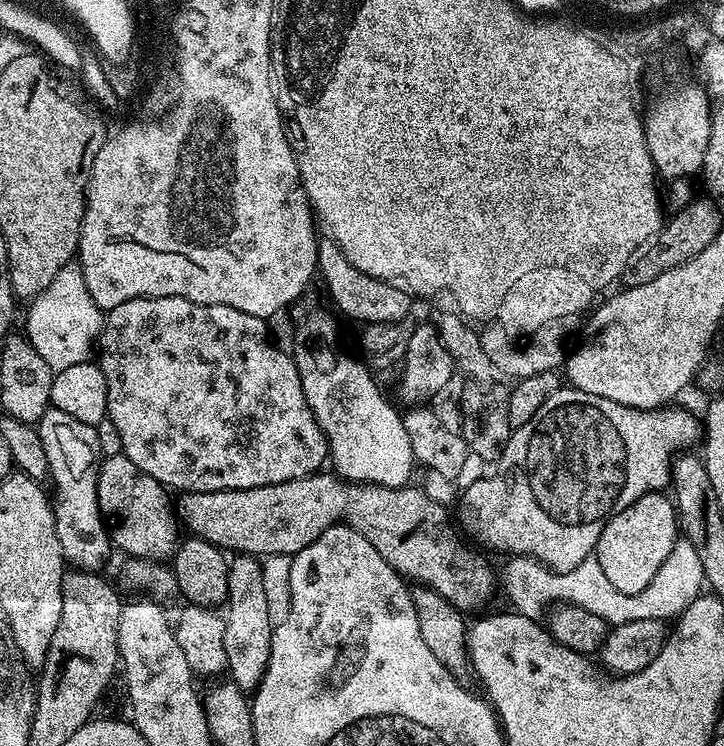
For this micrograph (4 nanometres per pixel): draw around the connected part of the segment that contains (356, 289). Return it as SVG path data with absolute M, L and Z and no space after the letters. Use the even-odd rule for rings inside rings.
M330 238L321 239L318 243L318 262L316 263L319 279L324 279L328 287L328 296L336 303L335 311L341 317L349 316L352 320L361 320L361 325L372 323L398 324L405 319L408 307L414 303L413 297L405 289L379 280L370 274L354 267L342 254L342 250Z

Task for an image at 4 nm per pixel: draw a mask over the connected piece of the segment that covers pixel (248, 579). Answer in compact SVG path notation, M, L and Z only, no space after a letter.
M236 554L228 562L228 599L226 609L223 613L226 634L222 638L226 645L226 669L231 683L237 684L245 694L255 693L257 686L262 682L266 674L266 666L270 662L270 646L272 645L272 634L274 626L270 622L270 614L266 610L266 593L264 583L262 583L262 570L260 569L260 560L257 557L247 554Z

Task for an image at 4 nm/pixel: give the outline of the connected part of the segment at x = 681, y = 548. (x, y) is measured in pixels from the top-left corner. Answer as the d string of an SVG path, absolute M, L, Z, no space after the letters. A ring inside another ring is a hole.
M683 538L677 539L676 545L670 550L670 558L666 558L658 574L650 578L650 586L646 586L646 590L638 590L638 594L622 594L614 590L614 586L603 582L588 584L587 563L580 564L569 572L558 572L546 567L534 556L512 556L509 561L504 568L504 576L502 572L502 592L508 595L508 600L512 603L509 605L515 611L538 621L545 619L554 602L559 602L582 606L582 610L598 614L598 618L602 618L610 626L642 622L642 618L672 622L677 616L681 616L690 602L694 602L696 596L701 595L706 584L702 562L698 562L694 546Z

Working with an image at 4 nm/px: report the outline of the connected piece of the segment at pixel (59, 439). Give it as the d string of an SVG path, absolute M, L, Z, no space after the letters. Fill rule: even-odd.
M50 406L40 419L38 431L46 450L50 484L56 487L52 513L64 559L76 570L100 570L114 552L114 545L98 506L98 470L102 457L95 427Z

